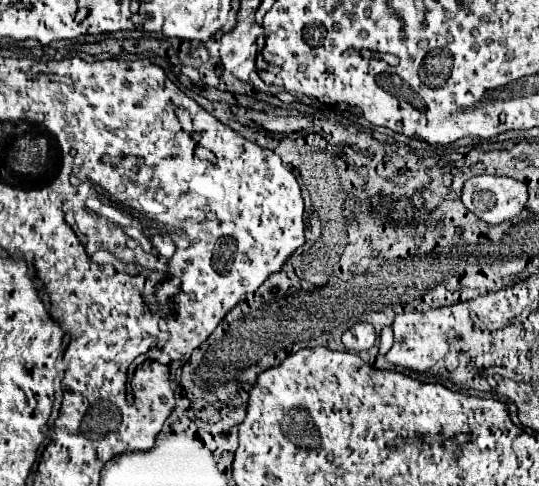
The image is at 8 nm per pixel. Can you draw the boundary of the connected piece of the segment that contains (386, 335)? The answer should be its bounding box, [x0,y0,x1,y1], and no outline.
[379,326,393,354]

